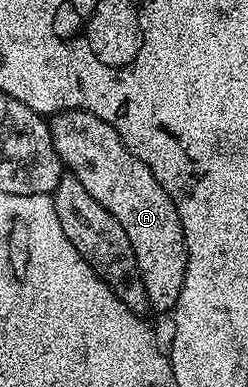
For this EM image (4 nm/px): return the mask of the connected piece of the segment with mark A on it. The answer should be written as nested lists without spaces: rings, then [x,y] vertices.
[[[73,108],[70,112],[55,112],[48,123],[65,171],[77,178],[80,186],[124,226],[124,234],[128,234],[128,242],[132,242],[136,254],[149,307],[169,313],[176,306],[176,298],[180,298],[180,290],[184,290],[188,262],[184,230],[172,198],[168,198],[164,186],[156,182],[152,170],[140,162],[120,134],[108,122],[96,118],[96,114]]]

